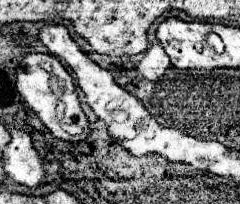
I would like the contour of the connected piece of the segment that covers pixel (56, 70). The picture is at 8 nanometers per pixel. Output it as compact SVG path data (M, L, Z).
M27 53L23 55L21 63L19 63L21 71L17 71L17 91L21 93L21 97L27 101L27 105L39 115L39 119L45 123L45 127L63 141L71 141L77 143L81 141L81 135L71 135L67 129L63 129L63 125L57 121L57 105L63 103L65 105L65 113L63 113L63 123L65 125L77 125L79 131L87 133L87 117L79 105L77 99L77 91L75 91L75 83L73 77L69 75L69 71L59 63L59 59L55 59L53 55L47 53Z

